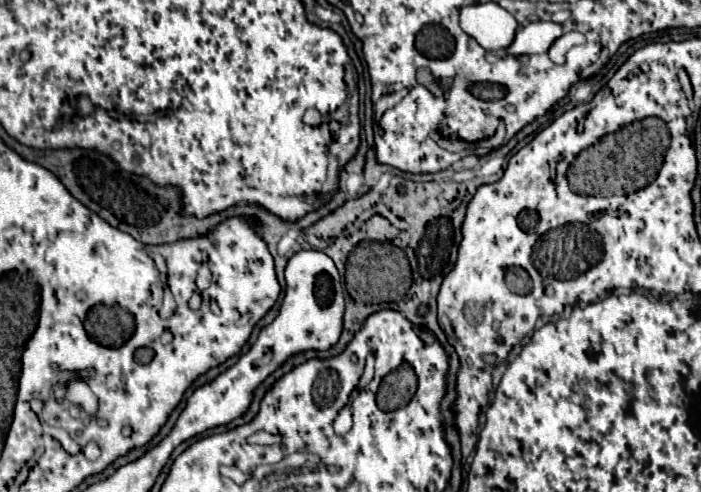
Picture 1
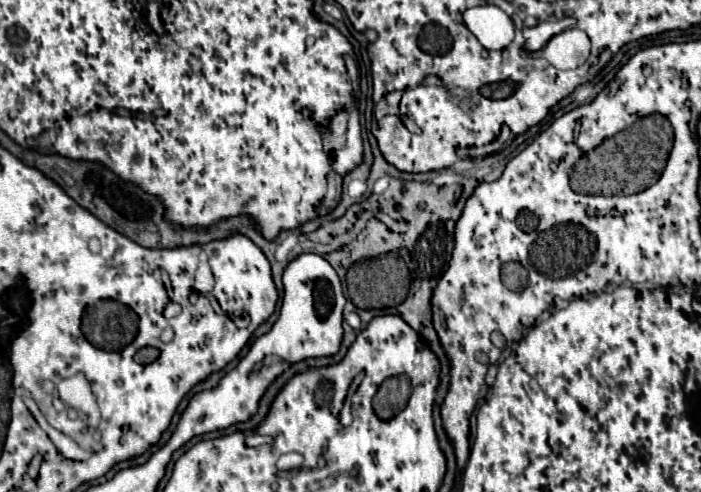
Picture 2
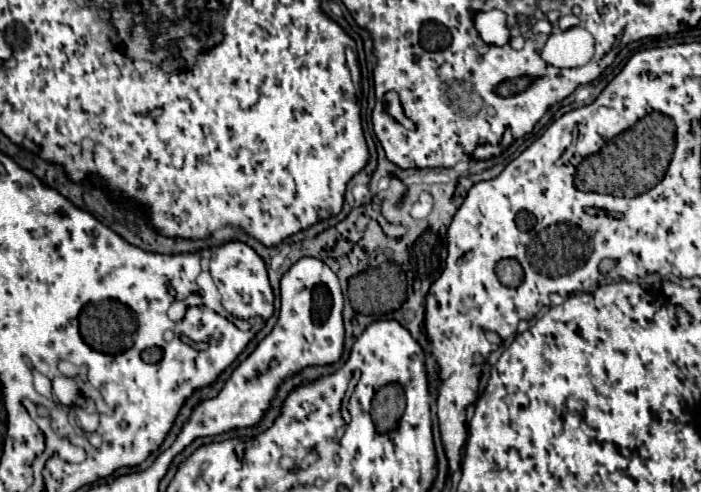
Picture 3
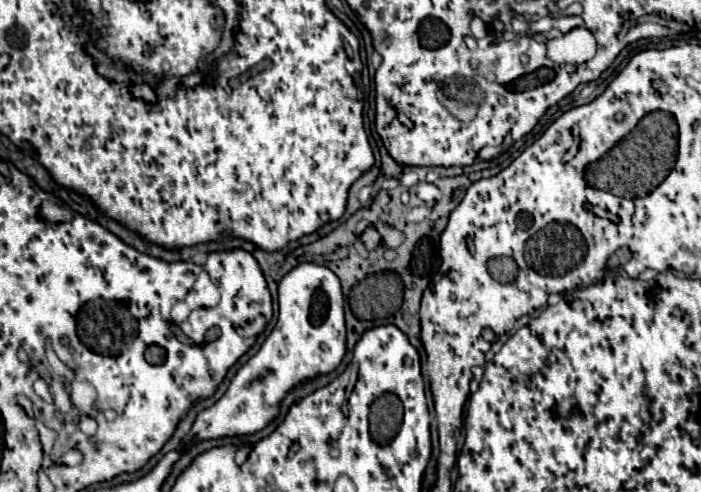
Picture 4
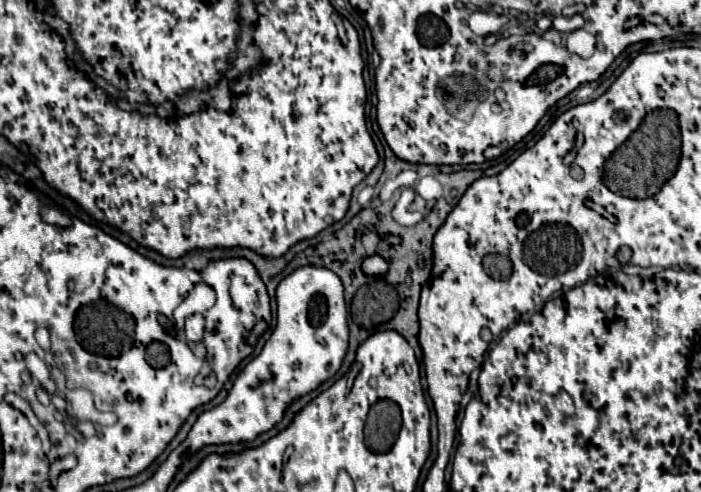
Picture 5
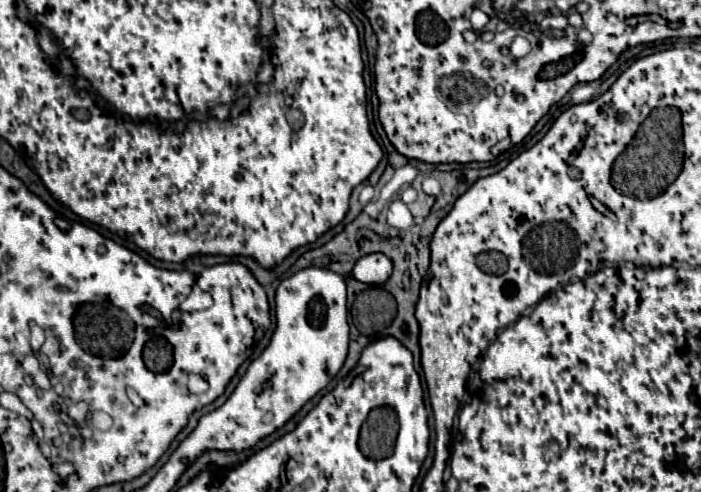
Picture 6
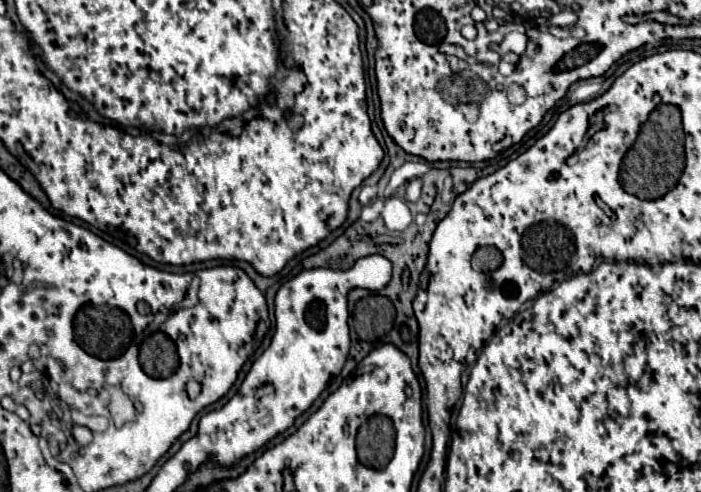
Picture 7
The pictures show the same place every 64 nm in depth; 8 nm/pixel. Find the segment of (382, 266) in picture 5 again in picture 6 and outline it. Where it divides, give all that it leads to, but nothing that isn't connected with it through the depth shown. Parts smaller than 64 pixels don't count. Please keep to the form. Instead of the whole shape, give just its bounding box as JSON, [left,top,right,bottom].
[350,254,392,286]

